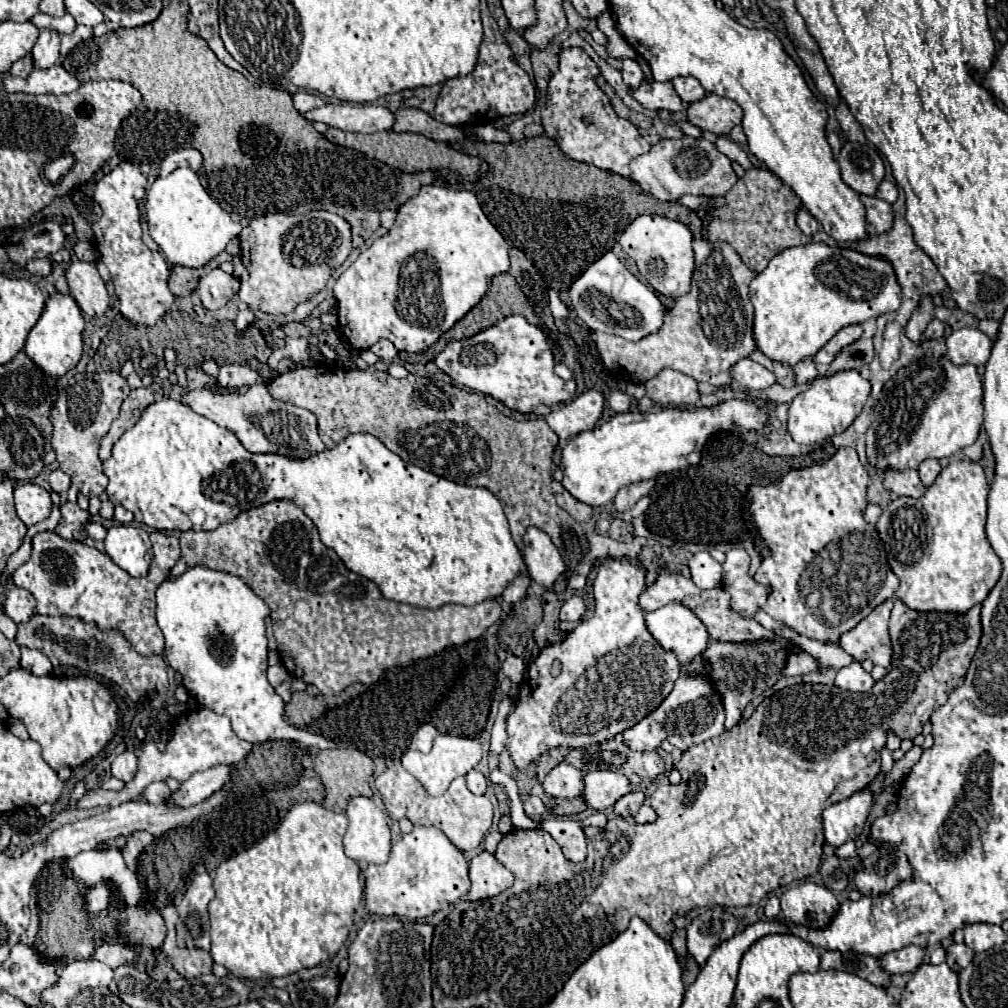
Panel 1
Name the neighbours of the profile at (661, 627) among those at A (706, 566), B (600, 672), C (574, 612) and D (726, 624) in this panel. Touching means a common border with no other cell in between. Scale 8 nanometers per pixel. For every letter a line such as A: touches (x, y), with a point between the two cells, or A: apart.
A: apart
B: touches (658, 641)
C: apart
D: touches (690, 610)

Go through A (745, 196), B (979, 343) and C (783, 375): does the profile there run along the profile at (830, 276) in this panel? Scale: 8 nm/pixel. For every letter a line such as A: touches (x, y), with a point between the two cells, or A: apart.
A: touches (780, 252)
B: apart
C: touches (783, 365)

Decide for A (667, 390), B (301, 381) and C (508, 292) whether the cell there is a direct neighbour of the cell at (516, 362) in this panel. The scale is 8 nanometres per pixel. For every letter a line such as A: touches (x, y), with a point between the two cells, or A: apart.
A: apart
B: touches (466, 387)
C: touches (496, 323)

